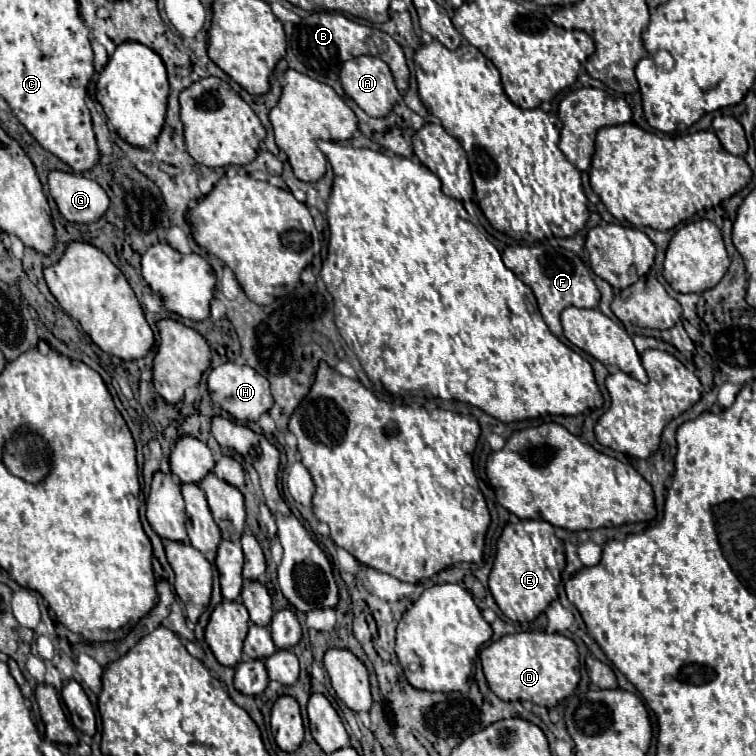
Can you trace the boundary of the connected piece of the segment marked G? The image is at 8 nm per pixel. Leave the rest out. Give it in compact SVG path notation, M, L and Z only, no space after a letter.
M52 170L48 174L50 194L58 204L60 214L68 222L90 224L96 222L110 206L106 192L98 182L70 172Z

